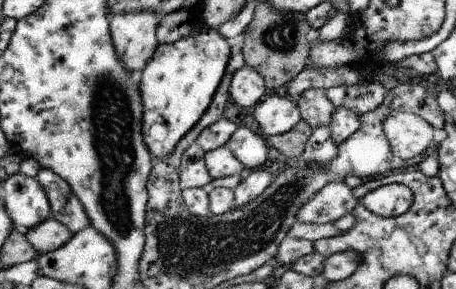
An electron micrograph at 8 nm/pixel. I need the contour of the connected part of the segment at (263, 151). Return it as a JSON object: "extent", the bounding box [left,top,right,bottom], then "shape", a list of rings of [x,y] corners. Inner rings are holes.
{"extent":[226,127,269,172],"shape":[[[238,127],[226,147],[242,161],[246,172],[263,167],[269,155],[269,149],[263,137],[243,127]]]}

